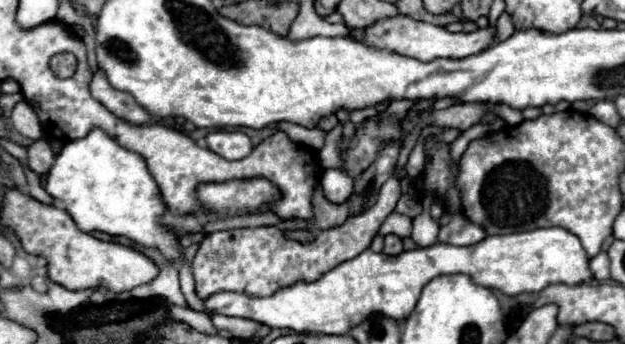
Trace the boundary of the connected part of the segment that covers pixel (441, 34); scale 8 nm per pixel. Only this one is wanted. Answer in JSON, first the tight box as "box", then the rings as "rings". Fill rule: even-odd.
{"box":[363,16,495,62],"rings":[[[393,16],[393,18],[381,18],[373,24],[369,24],[365,28],[365,36],[363,36],[363,44],[369,46],[369,48],[381,48],[381,50],[391,50],[391,52],[397,52],[397,54],[403,54],[403,56],[409,56],[409,58],[415,58],[415,60],[421,60],[421,62],[431,62],[431,60],[437,60],[437,58],[467,58],[471,54],[479,54],[483,48],[489,46],[491,38],[495,34],[495,28],[485,28],[485,30],[475,30],[475,32],[459,32],[459,34],[453,34],[453,32],[447,32],[445,28],[439,28],[439,26],[433,26],[433,24],[427,24],[427,22],[419,22],[419,20],[413,20],[409,16]]]}

